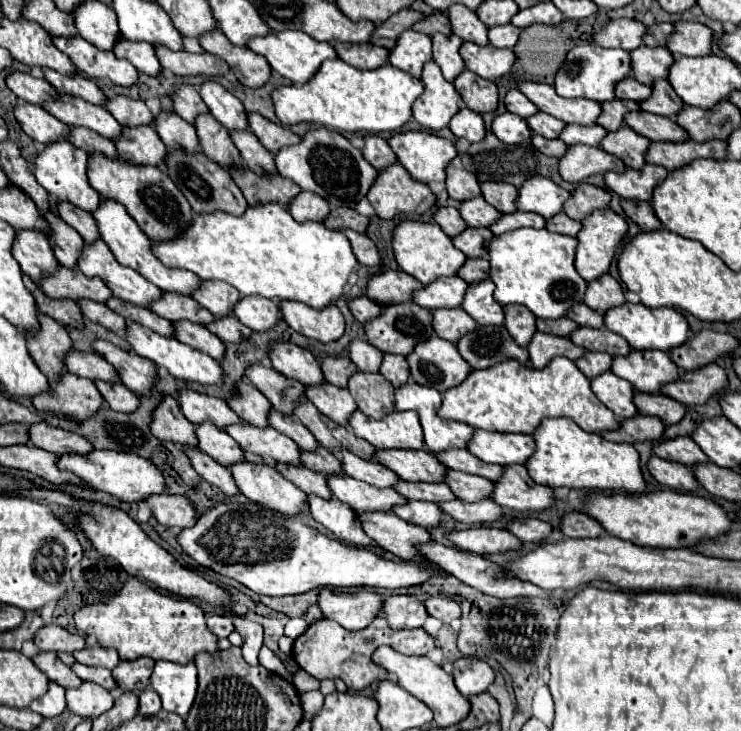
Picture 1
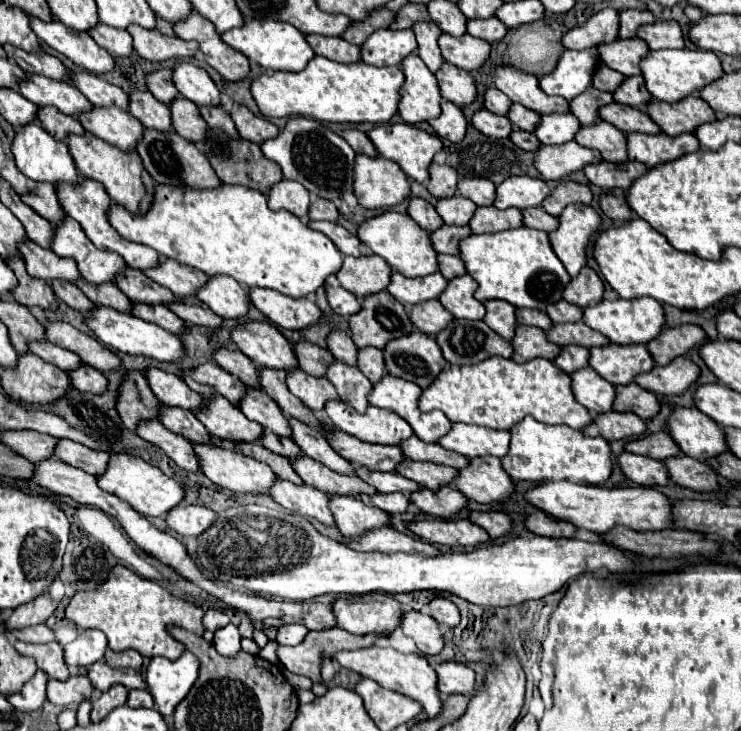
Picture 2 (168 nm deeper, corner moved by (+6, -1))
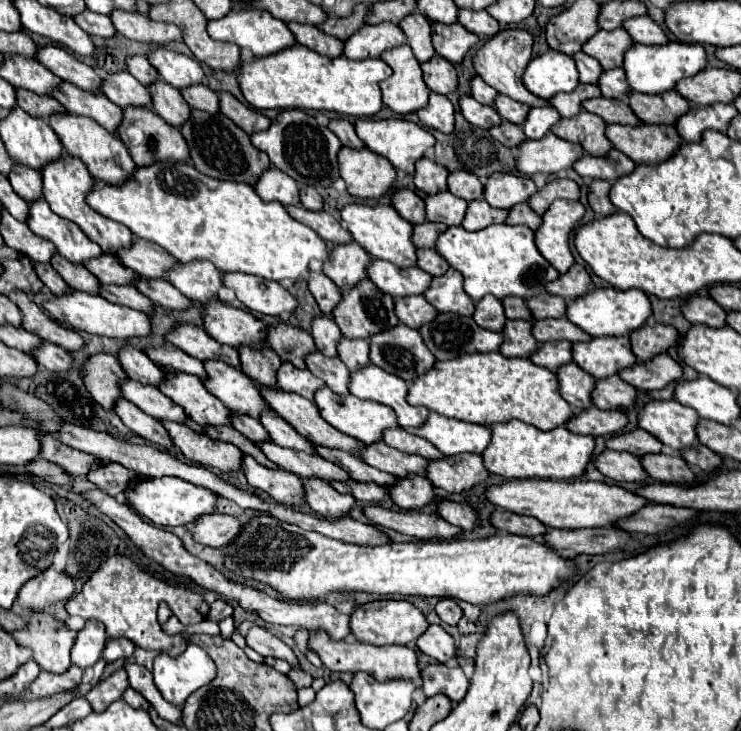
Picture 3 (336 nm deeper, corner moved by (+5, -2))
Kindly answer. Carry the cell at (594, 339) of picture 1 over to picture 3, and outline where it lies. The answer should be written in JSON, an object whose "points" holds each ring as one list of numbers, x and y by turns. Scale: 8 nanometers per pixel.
{"points":[[544,318,536,320,532,328,532,336,538,342,550,340,568,340,568,342,586,342,590,336,582,332,576,324,570,324,566,318]]}

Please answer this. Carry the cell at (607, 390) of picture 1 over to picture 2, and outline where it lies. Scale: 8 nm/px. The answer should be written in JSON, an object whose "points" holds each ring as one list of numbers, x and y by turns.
{"points":[[585,367,571,375,573,379,573,395,585,405,591,413,609,413,613,411,615,387,605,381,595,369]]}

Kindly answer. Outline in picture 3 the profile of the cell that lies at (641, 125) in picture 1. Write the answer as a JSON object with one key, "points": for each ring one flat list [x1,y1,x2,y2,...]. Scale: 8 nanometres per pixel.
{"points":[[590,98,582,102,582,108,600,116,606,124,630,124,630,126,638,126,640,120,634,116,634,112,630,112,628,100,626,98]]}

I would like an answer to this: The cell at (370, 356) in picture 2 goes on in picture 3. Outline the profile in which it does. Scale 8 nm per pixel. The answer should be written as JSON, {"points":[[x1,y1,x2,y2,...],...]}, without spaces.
{"points":[[340,338,338,340,338,358,348,366,348,370,358,370,366,366,368,360,368,342,366,340,350,340]]}

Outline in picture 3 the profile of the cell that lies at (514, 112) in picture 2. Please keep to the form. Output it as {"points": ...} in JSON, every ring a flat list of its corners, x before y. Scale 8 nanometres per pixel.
{"points":[[498,94,496,100,494,100,494,110,508,122,512,124,522,124,522,120,526,118,526,112,530,110,528,104,522,104,522,102,516,102,504,94]]}

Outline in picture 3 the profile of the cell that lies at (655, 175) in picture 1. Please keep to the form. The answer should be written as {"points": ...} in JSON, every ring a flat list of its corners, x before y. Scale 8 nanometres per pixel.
{"points":[[610,150,606,156,590,156,590,154,584,154,580,160,574,162,572,166,586,182,588,180,596,180,596,178,602,178,602,180,608,180,610,184,620,178,620,176,626,176,630,174,636,164,624,156,620,150]]}

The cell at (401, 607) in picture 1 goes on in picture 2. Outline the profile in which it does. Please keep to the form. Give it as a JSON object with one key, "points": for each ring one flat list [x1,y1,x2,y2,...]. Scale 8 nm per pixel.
{"points":[[405,611,401,615,399,629,411,637,423,655,437,655,443,649,443,635,439,623,421,611]]}

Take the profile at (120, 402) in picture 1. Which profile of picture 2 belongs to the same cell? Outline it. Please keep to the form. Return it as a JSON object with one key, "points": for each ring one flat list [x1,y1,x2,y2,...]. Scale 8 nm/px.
{"points":[[81,365,77,371,71,371,69,377,71,377,71,383,75,389,93,393,93,395,103,395,109,385,107,377,89,365]]}

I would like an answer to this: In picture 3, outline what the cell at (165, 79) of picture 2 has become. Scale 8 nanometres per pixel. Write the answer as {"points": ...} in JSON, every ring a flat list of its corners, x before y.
{"points":[[128,56,126,66,128,66,128,72,144,86,150,86,158,78,158,72,154,72,154,68,148,64,146,56]]}

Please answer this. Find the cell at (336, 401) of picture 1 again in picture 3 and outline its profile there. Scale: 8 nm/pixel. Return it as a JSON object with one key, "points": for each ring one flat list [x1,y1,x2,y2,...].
{"points":[[282,362,282,366,276,372,276,380,278,380,278,388,282,390,290,390,296,392,308,400,312,400,314,396,314,388,322,386,322,380,318,380,310,370,302,370,292,366,290,362]]}

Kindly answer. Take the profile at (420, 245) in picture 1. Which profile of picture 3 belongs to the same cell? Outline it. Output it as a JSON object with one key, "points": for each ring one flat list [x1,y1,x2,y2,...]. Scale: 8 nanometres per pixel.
{"points":[[346,204,340,210,340,218,346,226,346,230,352,234,352,238,372,256,380,260,388,260,396,264,398,268,414,266,416,248,410,240,412,236,412,224,402,220,392,206,368,206,368,204]]}

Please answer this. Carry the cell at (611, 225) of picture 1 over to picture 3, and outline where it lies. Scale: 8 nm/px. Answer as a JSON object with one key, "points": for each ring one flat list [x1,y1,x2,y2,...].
{"points":[[554,200,542,214,542,224,534,230,534,242,538,246,538,252,550,264,554,264,560,274,570,268,570,262,574,262,568,240,582,216,584,206,580,202]]}

